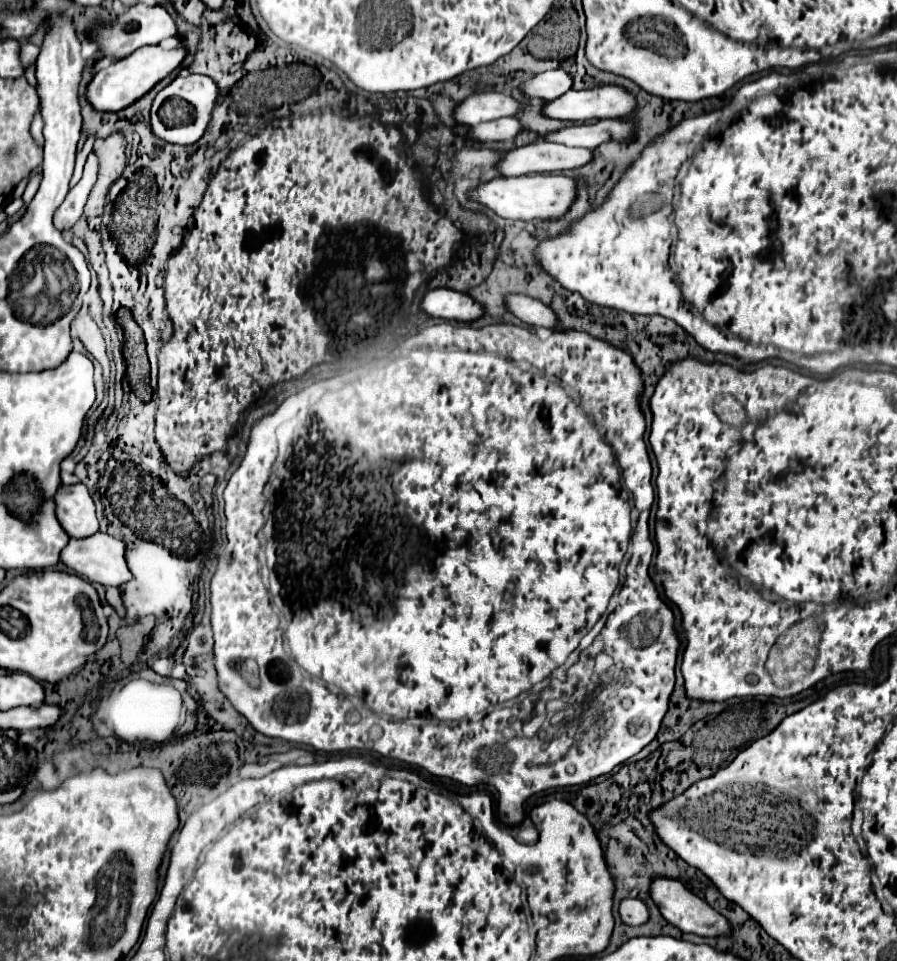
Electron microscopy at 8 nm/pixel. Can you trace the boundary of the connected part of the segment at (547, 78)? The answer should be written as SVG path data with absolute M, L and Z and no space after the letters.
M556 69L556 71L544 71L544 73L534 75L530 81L520 85L520 91L528 99L540 97L540 99L552 101L564 95L566 91L570 91L570 87L572 87L572 77L566 71Z

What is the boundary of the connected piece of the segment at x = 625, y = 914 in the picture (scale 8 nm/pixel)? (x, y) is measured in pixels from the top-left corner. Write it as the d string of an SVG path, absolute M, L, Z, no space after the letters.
M622 899L618 913L626 925L642 925L648 921L648 907L640 899Z

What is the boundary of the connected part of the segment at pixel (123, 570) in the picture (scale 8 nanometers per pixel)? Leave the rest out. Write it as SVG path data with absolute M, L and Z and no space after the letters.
M94 533L94 537L84 537L84 539L70 539L70 543L60 553L60 561L66 567L70 567L76 575L92 583L96 581L106 587L118 587L130 581L130 569L124 559L124 543L106 533Z

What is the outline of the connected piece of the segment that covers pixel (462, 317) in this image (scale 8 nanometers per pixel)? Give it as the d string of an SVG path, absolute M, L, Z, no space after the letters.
M452 289L428 291L420 301L420 309L430 317L454 321L474 321L482 315L482 307L474 299Z

